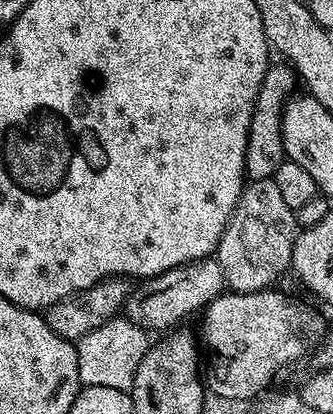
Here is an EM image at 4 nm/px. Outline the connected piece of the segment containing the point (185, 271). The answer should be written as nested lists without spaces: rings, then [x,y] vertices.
[[[216,257],[200,258],[134,285],[129,291],[123,314],[146,332],[169,332],[180,327],[184,318],[192,314],[200,315],[205,307],[210,306],[226,290],[223,268],[219,268]]]

